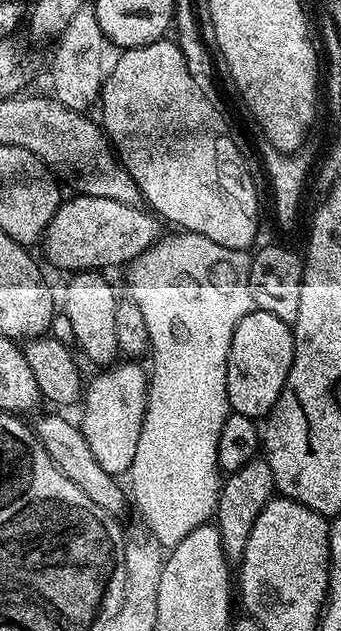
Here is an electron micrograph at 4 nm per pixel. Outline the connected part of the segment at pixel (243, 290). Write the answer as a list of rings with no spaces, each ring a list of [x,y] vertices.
[[[181,230],[176,235],[165,234],[146,253],[142,253],[132,263],[127,264],[128,271],[128,291],[131,302],[142,313],[142,318],[146,320],[146,330],[150,332],[150,341],[152,350],[150,360],[150,394],[146,413],[144,414],[144,424],[142,433],[138,437],[138,453],[134,453],[134,461],[130,478],[132,478],[132,491],[130,487],[130,499],[136,502],[136,507],[140,510],[140,515],[145,519],[146,530],[152,538],[159,541],[161,548],[171,549],[177,547],[182,540],[194,529],[198,529],[204,523],[209,522],[215,516],[216,502],[220,496],[220,485],[222,482],[222,472],[218,465],[218,435],[222,433],[222,425],[226,417],[230,414],[228,406],[228,394],[226,393],[226,369],[228,368],[228,354],[230,353],[230,341],[234,337],[234,329],[238,329],[238,321],[246,317],[254,310],[252,298],[250,297],[250,265],[252,264],[252,255],[248,251],[239,251],[238,249],[226,249],[222,245],[214,245],[210,237],[202,237],[193,231]]]

